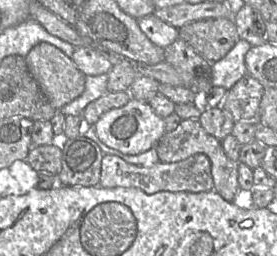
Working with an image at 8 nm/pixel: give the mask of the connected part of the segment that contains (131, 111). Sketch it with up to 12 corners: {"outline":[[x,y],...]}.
{"outline":[[136,99],[94,124],[104,144],[128,155],[155,147],[164,119]]}

